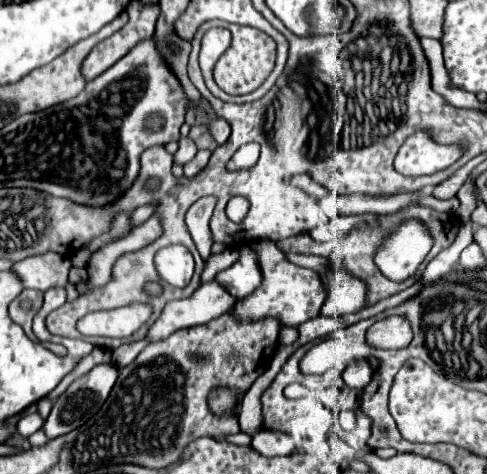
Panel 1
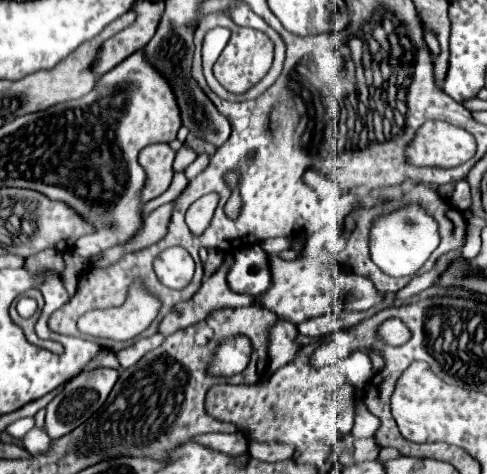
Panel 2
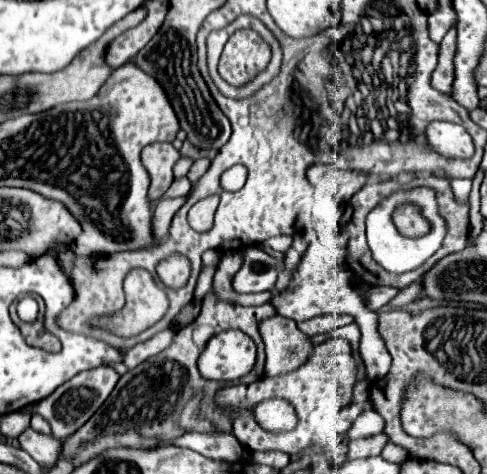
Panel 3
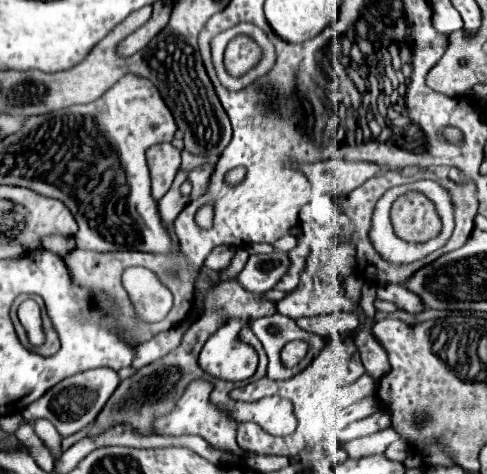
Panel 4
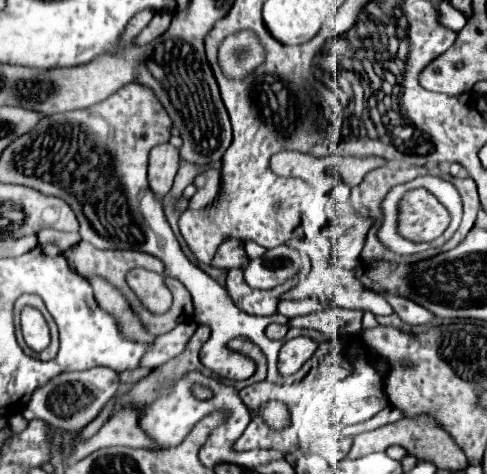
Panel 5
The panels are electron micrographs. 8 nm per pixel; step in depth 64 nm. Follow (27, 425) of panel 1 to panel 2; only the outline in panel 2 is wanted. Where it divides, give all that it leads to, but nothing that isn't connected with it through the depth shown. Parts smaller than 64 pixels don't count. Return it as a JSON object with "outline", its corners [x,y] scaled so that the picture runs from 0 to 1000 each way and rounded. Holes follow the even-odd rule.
{"outline":[[[41,882],[33,890],[25,890],[12,911],[25,920],[25,924],[45,924],[62,903],[70,903],[70,886],[66,882]]]}

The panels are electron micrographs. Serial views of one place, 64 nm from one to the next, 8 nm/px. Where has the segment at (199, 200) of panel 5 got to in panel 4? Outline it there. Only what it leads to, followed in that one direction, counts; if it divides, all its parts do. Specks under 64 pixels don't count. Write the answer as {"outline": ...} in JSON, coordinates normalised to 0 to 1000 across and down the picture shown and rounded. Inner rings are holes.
{"outline":[[[419,346],[419,350],[411,350],[411,354],[402,354],[402,359],[390,363],[386,380],[394,384],[394,397],[398,397],[394,401],[394,422],[407,422],[423,405],[423,397],[431,388],[435,363],[439,363],[439,350],[435,346]]]}

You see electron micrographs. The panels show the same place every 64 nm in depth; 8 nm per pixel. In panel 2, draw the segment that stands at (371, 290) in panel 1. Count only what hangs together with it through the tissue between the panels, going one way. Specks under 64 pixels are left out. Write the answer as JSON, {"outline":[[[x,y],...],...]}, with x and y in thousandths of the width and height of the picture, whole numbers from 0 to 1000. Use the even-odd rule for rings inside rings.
{"outline":[[[764,578],[764,595],[768,595],[768,603],[776,608],[776,612],[784,612],[784,616],[817,616],[821,608],[830,608],[834,603],[834,586],[805,586],[805,582],[797,582],[797,578]]]}

